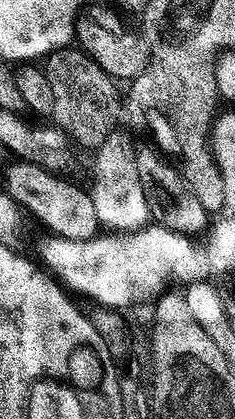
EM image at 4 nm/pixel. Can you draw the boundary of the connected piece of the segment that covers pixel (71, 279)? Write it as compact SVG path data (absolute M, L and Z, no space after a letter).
M149 223L136 231L108 231L97 234L94 238L88 238L86 241L73 241L54 234L43 237L44 239L38 243L38 255L41 259L39 262L45 270L69 292L90 297L91 302L99 306L122 311L125 310L124 307L140 303L143 299L151 300L159 292L158 287L168 273L174 273L180 279L191 276L190 263L179 249L190 243L189 238L178 234L177 231L168 230L160 224Z

